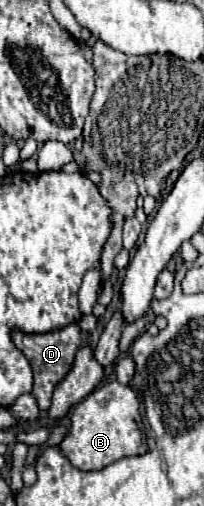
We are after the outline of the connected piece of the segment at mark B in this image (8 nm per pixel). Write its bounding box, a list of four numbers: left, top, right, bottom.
[59,382,145,472]

